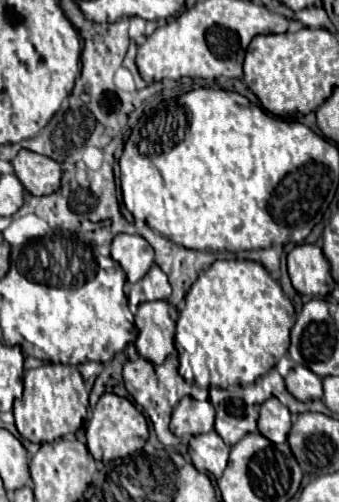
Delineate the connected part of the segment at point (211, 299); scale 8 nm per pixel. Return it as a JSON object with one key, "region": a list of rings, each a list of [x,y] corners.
{"region":[[[231,259],[231,261],[215,261],[207,271],[203,271],[199,275],[199,279],[195,281],[195,285],[191,285],[187,297],[185,297],[185,309],[179,313],[179,319],[177,319],[177,329],[175,329],[175,346],[178,351],[179,357],[179,374],[185,379],[188,374],[191,373],[194,377],[194,381],[203,385],[203,387],[209,388],[211,386],[218,386],[223,389],[234,385],[241,384],[247,385],[247,383],[253,383],[257,377],[261,377],[263,373],[267,373],[269,369],[273,369],[273,365],[287,353],[289,349],[289,331],[295,323],[295,309],[293,309],[293,303],[289,301],[289,297],[283,293],[281,285],[267,273],[267,269],[251,260],[238,260]]]}

